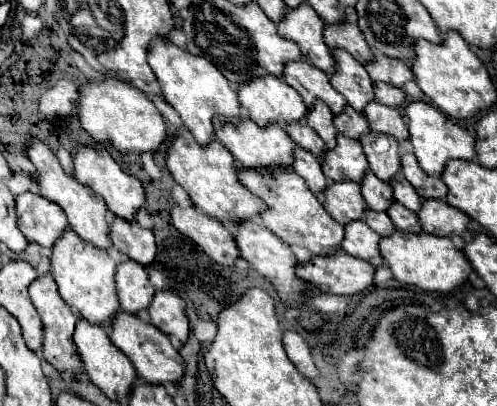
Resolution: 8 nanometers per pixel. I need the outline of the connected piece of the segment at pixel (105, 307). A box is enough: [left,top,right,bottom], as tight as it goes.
[51,229,119,327]

